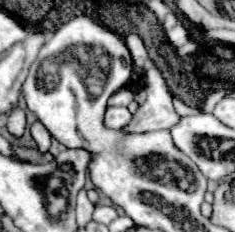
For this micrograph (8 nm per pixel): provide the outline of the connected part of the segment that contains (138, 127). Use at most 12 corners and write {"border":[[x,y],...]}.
{"border":[[157,67],[145,73],[147,99],[129,133],[171,129],[179,115]]}

